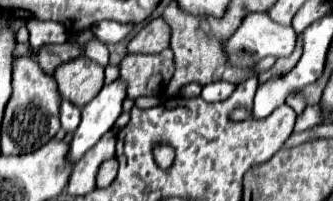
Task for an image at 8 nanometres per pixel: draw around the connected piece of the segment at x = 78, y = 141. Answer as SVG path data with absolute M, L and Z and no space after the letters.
M121 79L109 83L91 103L81 109L81 123L73 135L69 151L71 161L81 159L113 127L123 111L123 101L127 97L125 87L127 85Z

